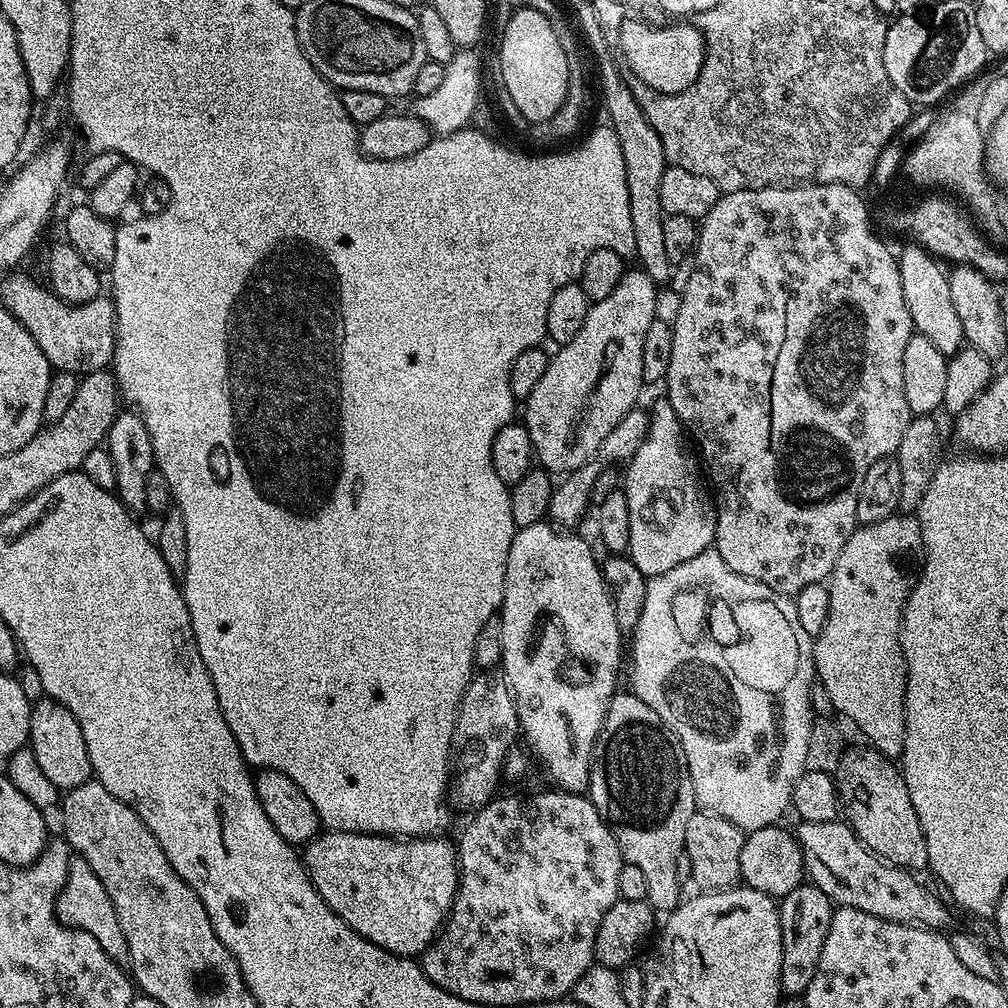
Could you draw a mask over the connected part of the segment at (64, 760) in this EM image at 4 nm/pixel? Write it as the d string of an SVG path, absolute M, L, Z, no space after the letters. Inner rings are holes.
M40 698L40 701L32 704L28 738L34 758L38 758L38 766L42 768L46 778L54 782L57 790L82 786L93 775L86 742L82 738L82 730L74 714L70 714L70 710L66 710L66 706L62 706L56 700Z

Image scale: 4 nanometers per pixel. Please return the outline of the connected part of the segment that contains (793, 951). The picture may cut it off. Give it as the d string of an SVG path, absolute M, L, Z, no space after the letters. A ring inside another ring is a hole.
M802 882L797 888L790 890L790 894L782 897L778 907L782 932L780 991L785 997L800 998L818 972L818 962L832 921L834 904L826 894L822 894L822 890L818 890L810 882Z

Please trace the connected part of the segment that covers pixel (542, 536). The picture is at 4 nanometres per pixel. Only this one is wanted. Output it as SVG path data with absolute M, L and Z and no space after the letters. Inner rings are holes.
M548 522L534 526L517 528L510 542L510 554L506 558L506 578L504 579L504 597L498 609L498 643L501 646L499 663L504 666L502 675L512 689L512 701L516 703L516 718L519 731L524 732L524 740L530 751L536 755L538 763L544 767L546 775L553 780L561 792L583 793L588 787L588 771L592 769L592 747L596 745L596 733L599 732L608 704L617 691L616 671L620 668L620 636L622 629L616 621L616 607L612 604L612 593L604 583L602 564L591 557L590 546L584 536L575 536L575 531L561 530Z

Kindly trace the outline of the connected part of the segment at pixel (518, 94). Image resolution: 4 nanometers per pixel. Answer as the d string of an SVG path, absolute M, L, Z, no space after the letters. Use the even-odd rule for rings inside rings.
M518 8L503 25L504 33L500 36L500 63L501 72L499 83L506 88L512 101L518 106L528 120L529 125L535 126L543 120L551 121L559 112L563 99L566 98L568 86L568 52L559 41L554 26L536 9Z

